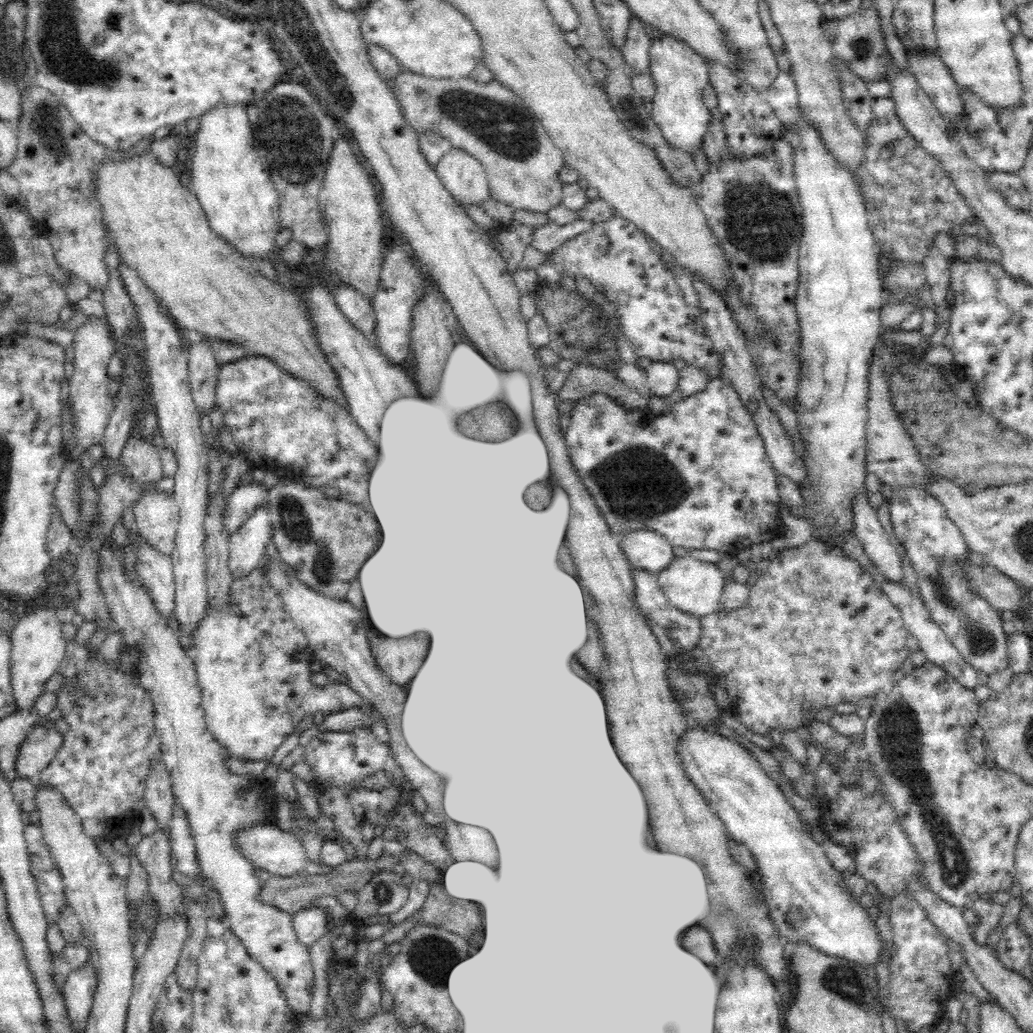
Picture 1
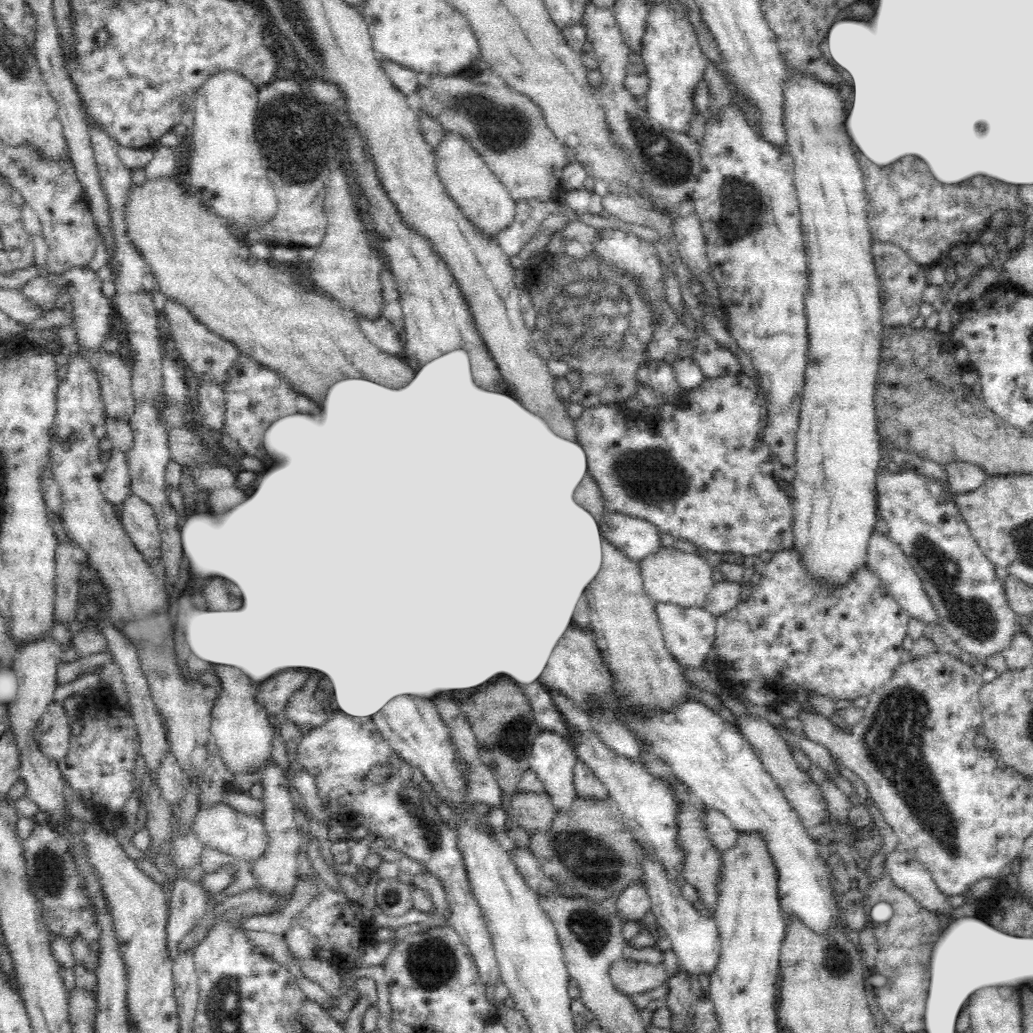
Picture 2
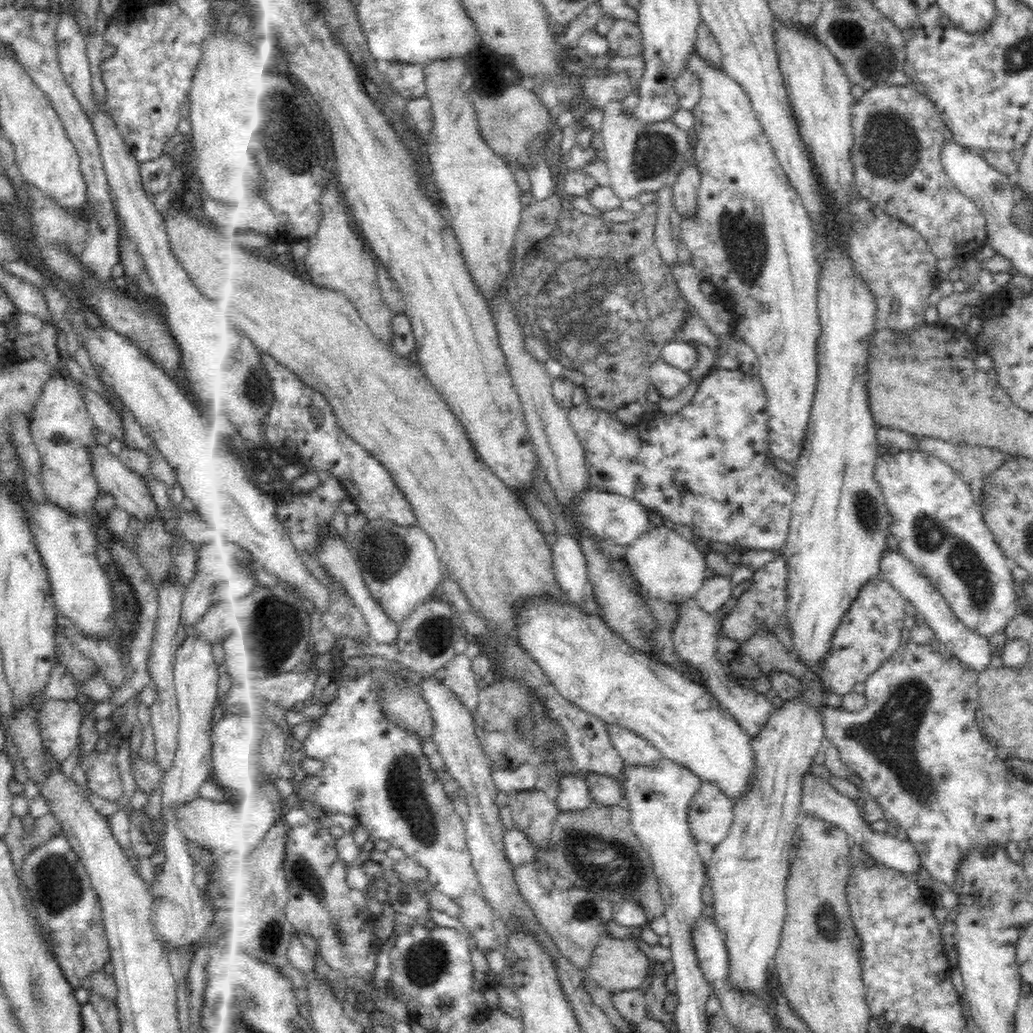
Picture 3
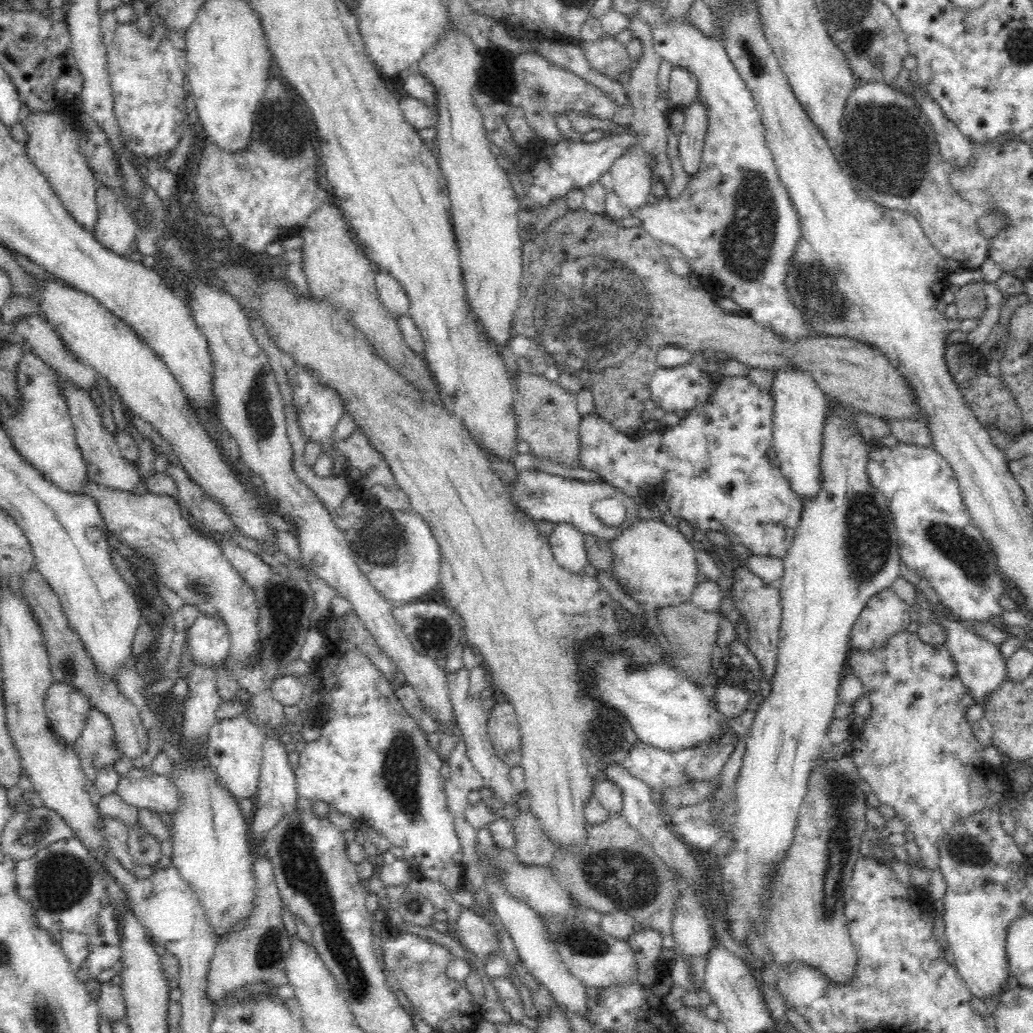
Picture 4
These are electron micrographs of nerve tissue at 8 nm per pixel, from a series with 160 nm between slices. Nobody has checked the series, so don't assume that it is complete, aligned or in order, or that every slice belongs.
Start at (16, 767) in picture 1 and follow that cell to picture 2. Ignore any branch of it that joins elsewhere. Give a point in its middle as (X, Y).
(53, 734)

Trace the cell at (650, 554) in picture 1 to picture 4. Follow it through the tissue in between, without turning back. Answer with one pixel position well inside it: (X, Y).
(548, 499)

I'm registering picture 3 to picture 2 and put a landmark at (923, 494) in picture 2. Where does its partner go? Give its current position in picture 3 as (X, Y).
(923, 488)

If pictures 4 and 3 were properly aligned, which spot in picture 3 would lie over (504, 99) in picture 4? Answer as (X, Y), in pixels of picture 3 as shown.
(504, 93)

